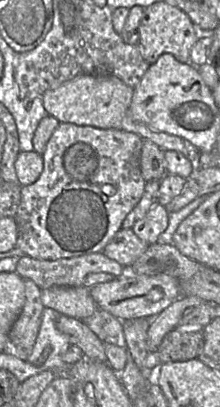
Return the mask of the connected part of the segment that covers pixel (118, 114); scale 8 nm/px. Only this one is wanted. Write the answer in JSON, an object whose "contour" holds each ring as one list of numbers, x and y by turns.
{"contour":[[81,75,66,81,43,94,43,106,47,113,59,122,88,125,100,129,118,129,139,135,150,140,164,151,183,152,186,141,180,137,158,131,134,121,129,114,133,90,119,78,106,75]]}

